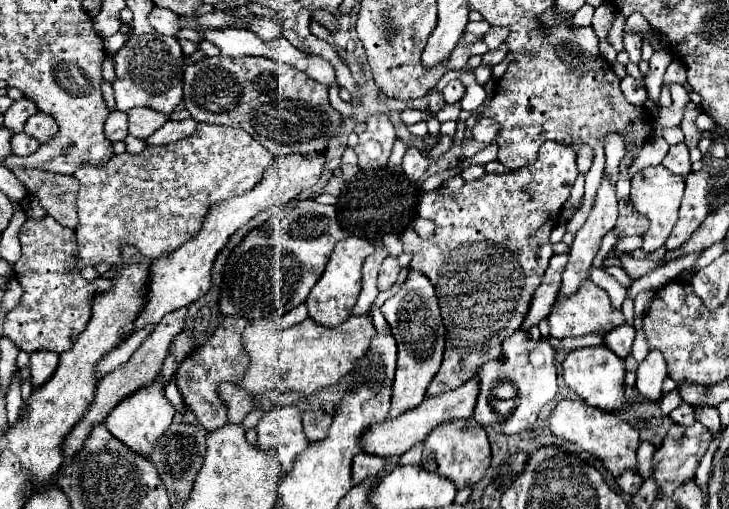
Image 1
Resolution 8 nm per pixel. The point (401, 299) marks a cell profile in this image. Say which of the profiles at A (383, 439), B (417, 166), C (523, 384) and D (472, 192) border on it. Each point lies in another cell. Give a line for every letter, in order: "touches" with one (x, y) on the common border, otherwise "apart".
A: touches (408, 409)
B: apart
C: apart
D: touches (441, 319)

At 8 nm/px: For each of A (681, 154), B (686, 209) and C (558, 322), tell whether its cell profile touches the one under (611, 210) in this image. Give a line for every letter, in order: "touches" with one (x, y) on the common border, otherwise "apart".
A: apart
B: apart
C: touches (573, 293)

